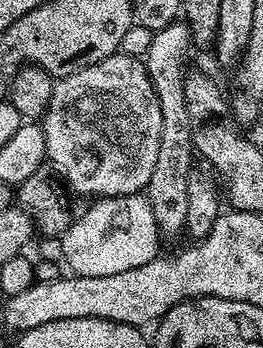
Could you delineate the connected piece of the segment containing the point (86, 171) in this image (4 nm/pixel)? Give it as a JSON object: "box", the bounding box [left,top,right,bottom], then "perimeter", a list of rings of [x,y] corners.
{"box":[41,53,161,200],"perimeter":[[[123,53],[110,54],[108,58],[101,60],[97,64],[89,64],[89,68],[81,68],[69,76],[58,79],[54,83],[52,99],[49,100],[47,111],[41,118],[41,125],[45,132],[47,162],[53,167],[56,175],[61,176],[66,185],[68,182],[79,194],[92,194],[90,197],[95,200],[129,196],[130,194],[146,191],[149,184],[149,176],[153,176],[153,168],[157,164],[157,148],[161,148],[161,104],[157,104],[157,92],[153,92],[153,84],[149,80],[147,63],[142,57],[134,58],[131,54]]]}

